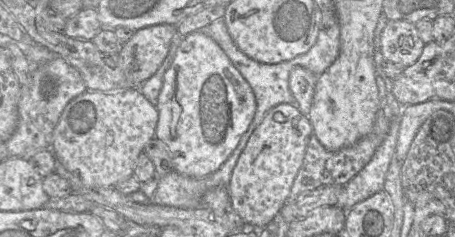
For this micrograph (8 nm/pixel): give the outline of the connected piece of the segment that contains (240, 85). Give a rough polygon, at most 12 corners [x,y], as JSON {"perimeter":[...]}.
{"perimeter":[[205,32],[164,74],[155,136],[174,171],[218,171],[254,118],[250,85]]}

